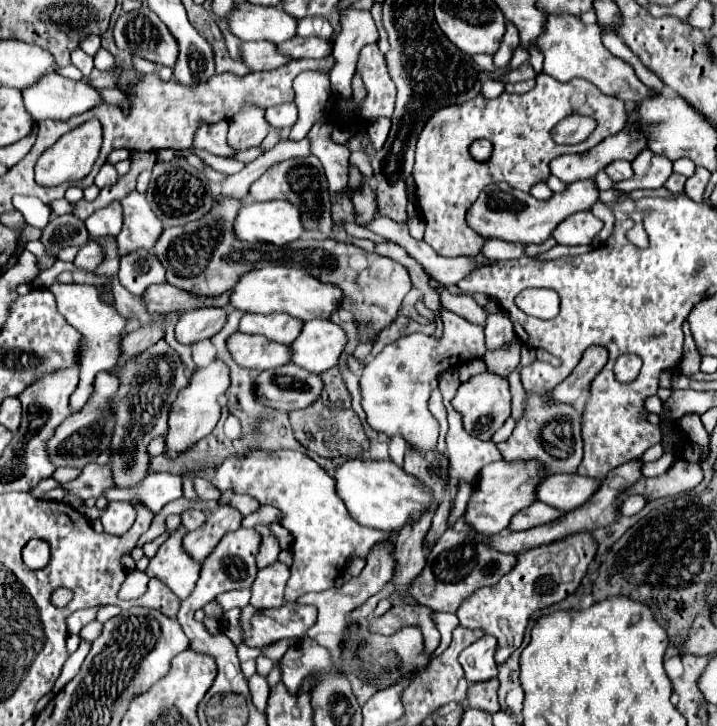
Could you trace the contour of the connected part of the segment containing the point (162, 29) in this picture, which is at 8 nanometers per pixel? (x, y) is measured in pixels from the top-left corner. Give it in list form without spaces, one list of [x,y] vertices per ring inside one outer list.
[[[143,3],[141,9],[121,13],[113,27],[115,45],[129,55],[173,67],[177,61],[177,43],[159,17]]]

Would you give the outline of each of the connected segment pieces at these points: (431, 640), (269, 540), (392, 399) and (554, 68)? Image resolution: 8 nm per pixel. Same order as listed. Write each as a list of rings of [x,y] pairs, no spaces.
[[[407,603],[407,605],[393,605],[385,615],[381,617],[369,617],[367,627],[375,633],[391,635],[401,627],[417,625],[423,631],[425,637],[425,651],[433,653],[439,645],[439,631],[435,629],[435,621],[431,619],[433,609],[427,609],[423,605]]]
[[[257,525],[255,531],[261,533],[261,547],[259,547],[259,553],[257,553],[257,565],[259,565],[259,569],[263,569],[263,567],[267,567],[267,565],[277,561],[279,543],[277,543],[277,539],[271,535],[271,531],[267,527]]]
[[[441,307],[443,339],[437,341],[429,335],[407,335],[389,343],[363,371],[361,391],[363,409],[367,413],[367,423],[377,433],[385,433],[389,439],[401,435],[409,447],[427,453],[437,447],[439,423],[429,413],[427,401],[431,391],[437,387],[437,377],[441,371],[455,367],[457,359],[483,359],[485,339],[483,327],[467,323],[459,315]]]
[[[547,15],[543,37],[535,39],[535,45],[543,49],[543,71],[557,81],[571,81],[575,77],[587,79],[593,85],[597,85],[605,95],[615,95],[623,99],[625,103],[641,103],[643,99],[655,97],[657,93],[651,93],[647,85],[639,81],[631,65],[627,65],[623,59],[613,57],[601,43],[601,27],[599,25],[583,25],[577,17],[571,15]]]

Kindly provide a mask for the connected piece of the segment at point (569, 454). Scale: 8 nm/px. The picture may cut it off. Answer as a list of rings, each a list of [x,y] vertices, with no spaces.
[[[527,393],[525,415],[517,423],[513,435],[497,443],[505,461],[539,461],[543,465],[545,475],[557,473],[575,473],[581,457],[583,457],[583,439],[581,439],[581,413],[577,413],[571,405],[549,403],[549,395]]]

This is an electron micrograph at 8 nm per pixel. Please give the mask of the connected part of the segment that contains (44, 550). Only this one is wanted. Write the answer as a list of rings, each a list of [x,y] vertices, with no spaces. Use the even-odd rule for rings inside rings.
[[[31,539],[23,547],[23,561],[33,569],[45,567],[49,563],[49,545],[41,539]]]

